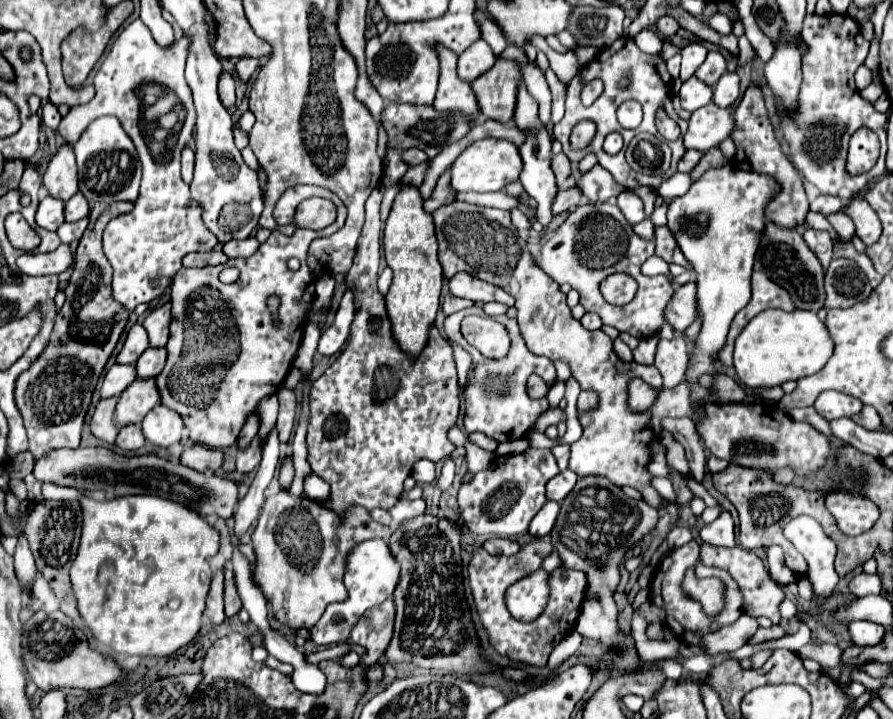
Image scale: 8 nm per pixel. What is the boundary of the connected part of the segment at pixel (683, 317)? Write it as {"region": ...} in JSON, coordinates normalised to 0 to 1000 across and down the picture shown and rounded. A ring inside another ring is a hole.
{"region":[[[772,391],[763,396],[756,410],[751,413],[747,430],[745,430],[745,444],[747,449],[754,452],[758,463],[765,463],[781,441],[778,433],[778,394]]]}

